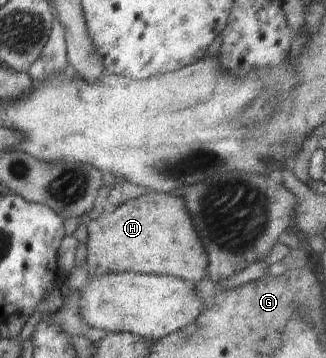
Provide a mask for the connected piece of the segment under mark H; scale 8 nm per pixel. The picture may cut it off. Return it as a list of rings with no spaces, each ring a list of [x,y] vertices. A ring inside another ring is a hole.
[[[147,193],[140,199],[129,200],[116,209],[108,209],[98,219],[87,224],[88,253],[87,268],[89,277],[110,273],[136,272],[162,273],[176,275],[192,284],[203,281],[207,267],[207,257],[202,251],[196,231],[190,223],[182,197],[164,195],[164,193]],[[144,259],[154,259],[152,271],[146,271]]]

